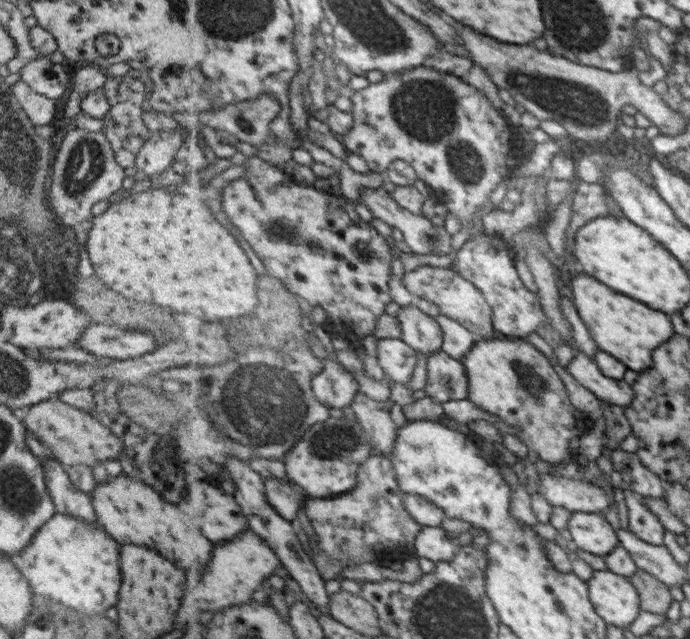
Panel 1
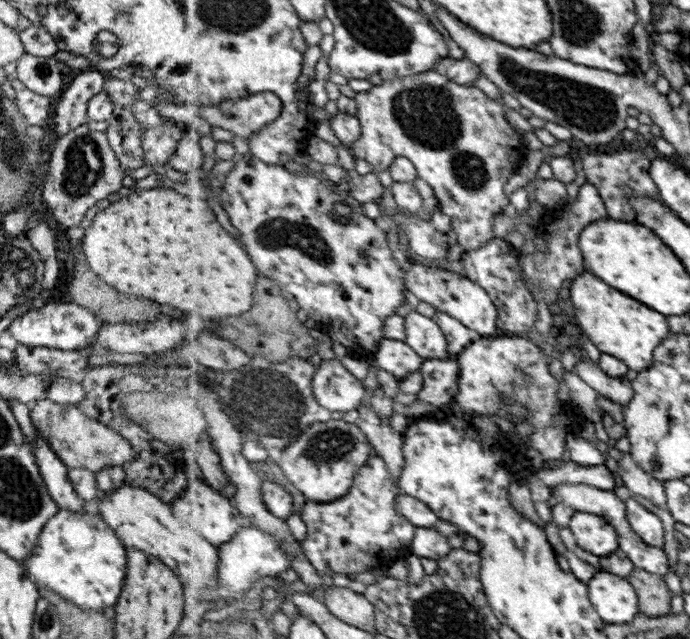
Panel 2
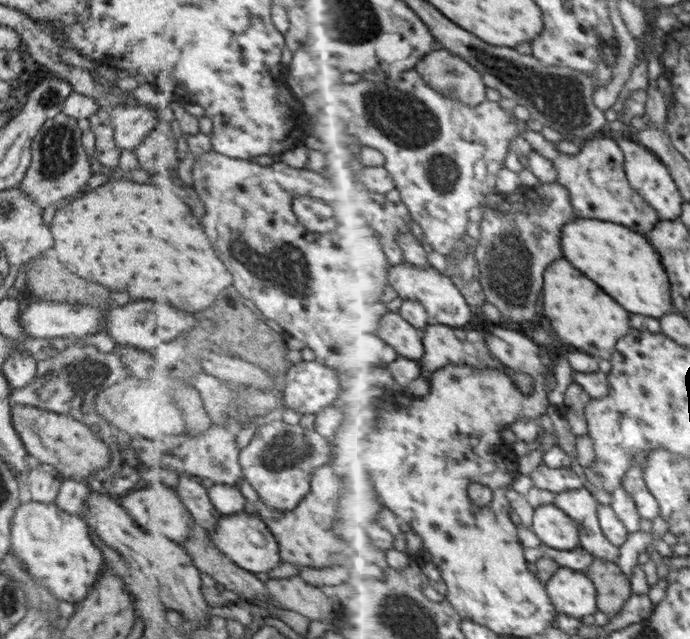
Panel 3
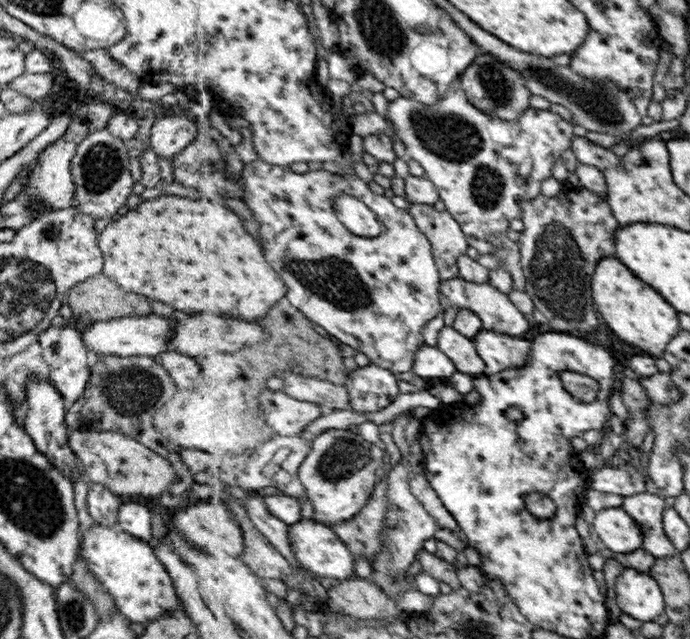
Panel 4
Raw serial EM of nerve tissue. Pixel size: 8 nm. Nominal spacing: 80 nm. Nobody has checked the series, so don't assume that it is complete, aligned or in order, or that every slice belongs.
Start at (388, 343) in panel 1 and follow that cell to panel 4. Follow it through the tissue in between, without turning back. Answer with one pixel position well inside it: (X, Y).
(430, 362)

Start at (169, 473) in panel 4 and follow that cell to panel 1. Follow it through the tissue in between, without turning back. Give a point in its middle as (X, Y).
(72, 436)

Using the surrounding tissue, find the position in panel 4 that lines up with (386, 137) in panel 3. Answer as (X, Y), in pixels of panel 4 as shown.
(428, 149)

